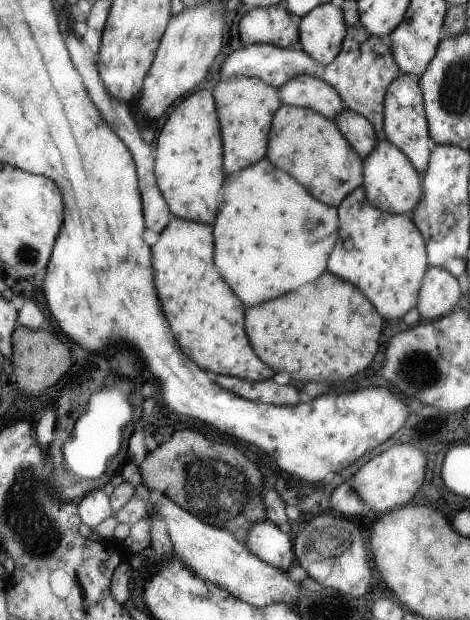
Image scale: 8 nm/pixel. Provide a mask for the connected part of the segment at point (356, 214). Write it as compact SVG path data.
M358 186L344 198L339 205L339 230L340 247L335 247L327 263L328 271L348 279L348 283L356 283L372 303L376 303L376 311L384 319L400 319L412 309L419 301L418 291L422 289L423 278L426 277L426 243L422 232L418 231L415 220L407 214L390 214L380 211L372 203L368 203L367 191L363 186Z

